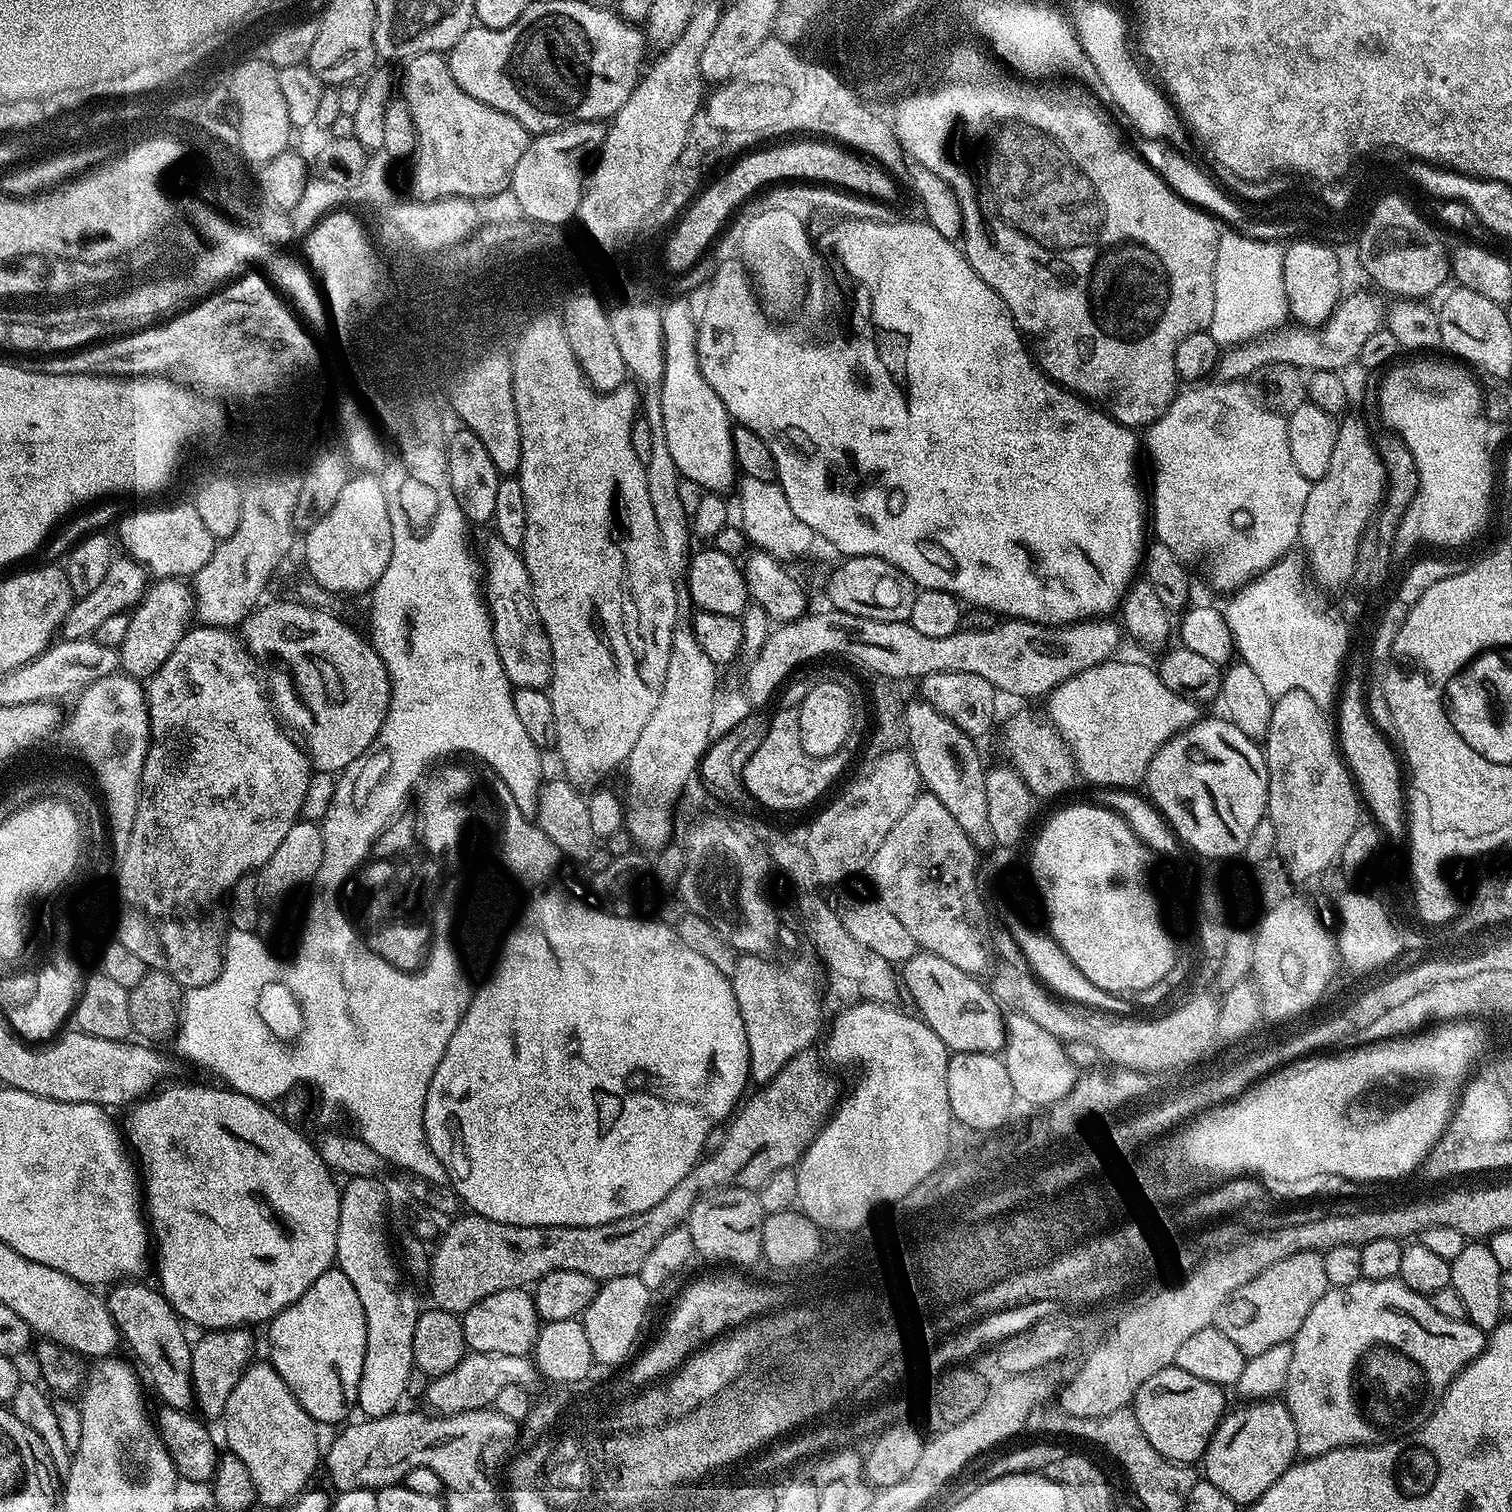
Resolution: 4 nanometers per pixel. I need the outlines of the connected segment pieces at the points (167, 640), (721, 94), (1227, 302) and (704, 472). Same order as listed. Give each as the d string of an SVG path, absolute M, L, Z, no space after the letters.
M183 579L156 580L147 585L144 597L131 609L126 638L122 638L118 655L123 675L133 676L135 680L144 682L152 676L174 654L174 646L178 646L194 620L194 601L191 587Z
M770 38L762 42L747 62L740 65L740 71L731 80L721 83L713 96L711 93L705 99L700 115L688 133L687 155L692 155L696 163L693 165L700 166L703 160L712 164L723 156L735 157L777 138L815 134L820 138L831 138L871 158L889 172L899 174L906 157L889 121L884 116L872 120L872 116L868 116L868 112L840 88L842 83L836 84L838 79L827 63L805 58L783 39Z
M1228 230L1218 242L1218 258L1214 262L1214 318L1206 329L1221 346L1245 344L1265 332L1273 331L1285 323L1284 248L1277 241L1252 240L1240 230Z
M695 355L672 356L664 358L664 380L660 384L660 401L662 414L666 422L666 442L670 446L670 454L674 457L674 466L678 466L681 477L698 482L710 492L727 493L727 488L737 483L738 457L734 443L734 421L728 415L726 406L718 394L702 378L696 366Z

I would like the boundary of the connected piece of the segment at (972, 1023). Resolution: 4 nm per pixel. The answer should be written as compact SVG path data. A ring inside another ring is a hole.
M920 950L904 961L898 972L898 980L917 1008L913 1009L930 1026L930 1030L942 1038L949 1053L1003 1053L1005 1013L996 997L985 985L984 988L980 985L977 977L966 974L966 970L958 970L958 966L946 962L946 958L938 958L938 954Z

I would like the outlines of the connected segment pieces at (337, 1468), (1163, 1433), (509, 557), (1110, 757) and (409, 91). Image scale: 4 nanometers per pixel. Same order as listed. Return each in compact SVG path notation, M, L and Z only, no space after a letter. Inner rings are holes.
M490 1407L429 1417L427 1420L416 1412L397 1410L389 1416L364 1418L361 1424L349 1423L341 1427L337 1431L341 1432L333 1438L329 1448L327 1445L322 1456L323 1471L328 1471L328 1480L336 1487L335 1491L389 1488L392 1484L400 1484L408 1472L419 1467L432 1470L441 1485L457 1497L462 1492L472 1492L476 1496L479 1491L488 1490L486 1461L499 1441L512 1435L513 1427L499 1416L492 1416Z
M1163 1368L1154 1378L1146 1378L1138 1390L1134 1401L1138 1426L1142 1426L1142 1434L1158 1454L1175 1464L1195 1465L1203 1461L1210 1438L1224 1417L1224 1392L1221 1385L1194 1378L1194 1374L1186 1374L1181 1368Z
M489 538L484 544L484 568L482 564L482 595L488 606L488 614L492 618L492 633L498 650L498 658L502 658L502 666L506 670L508 680L516 688L547 689L552 683L552 651L550 638L538 618L538 610L532 597L532 583L524 565L524 557L517 549L506 546L506 542Z
M1113 658L1104 664L1092 666L1090 670L1082 670L1077 676L1071 676L1059 684L1046 697L1046 716L1068 743L1068 749L1076 759L1077 773L1083 779L1085 776L1090 783L1105 789L1132 790L1137 787L1135 784L1145 783L1150 762L1160 747L1201 719L1202 712L1195 700L1187 700L1174 694L1174 690L1169 690L1160 681L1159 671L1155 667L1147 668L1144 664L1120 659Z
M441 53L418 54L407 61L403 68L404 91L402 91L402 97L409 104L410 114L413 116L413 126L416 128L416 149L414 153L416 164L411 165L410 172L417 176L416 190L420 192L421 199L423 196L440 196L442 198L463 198L469 202L477 202L489 196L494 196L509 187L514 166L518 166L518 158L522 158L522 154L526 154L526 146L530 139L530 134L522 126L522 122L510 118L510 114L502 114L502 110L496 110L494 106L486 106L486 102L478 102L478 98L472 98L466 90L462 90L462 86L458 86L458 82L454 80L454 74L450 72L447 59Z

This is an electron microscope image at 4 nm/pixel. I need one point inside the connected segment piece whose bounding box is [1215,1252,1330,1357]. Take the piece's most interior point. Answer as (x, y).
(1268, 1311)

